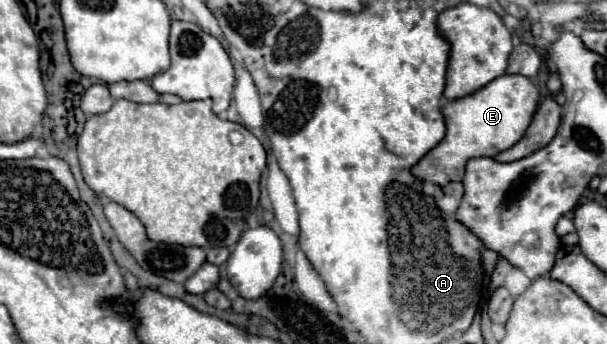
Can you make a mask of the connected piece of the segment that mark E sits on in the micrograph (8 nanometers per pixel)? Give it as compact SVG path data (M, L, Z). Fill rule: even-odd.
M502 74L466 98L456 98L454 102L448 100L442 108L442 116L446 120L446 136L412 168L414 178L440 186L446 186L454 180L460 182L470 158L494 158L494 154L508 150L514 146L514 142L518 142L518 138L522 138L526 126L532 122L538 100L538 88L528 78L516 74Z

